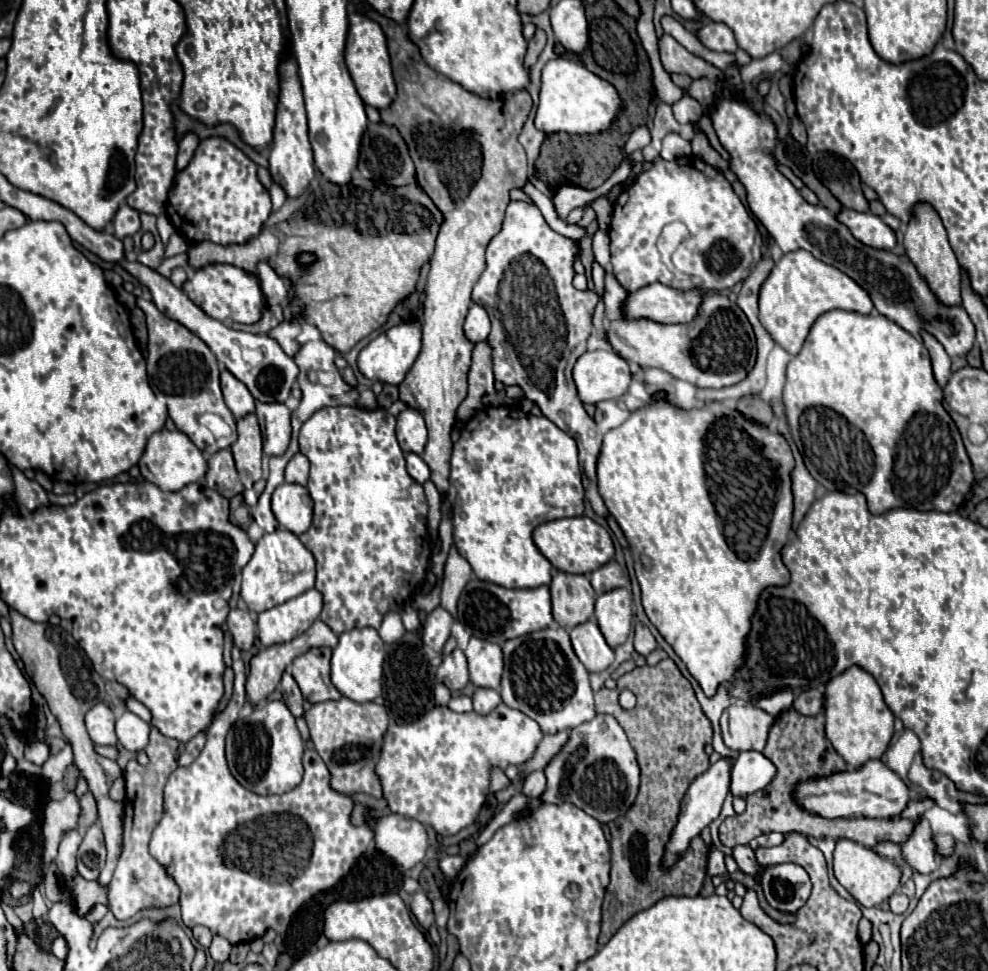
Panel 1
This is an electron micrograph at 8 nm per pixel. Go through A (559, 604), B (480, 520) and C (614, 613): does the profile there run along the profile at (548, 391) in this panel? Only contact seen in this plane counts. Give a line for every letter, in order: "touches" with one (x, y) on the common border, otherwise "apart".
A: apart
B: touches (577, 451)
C: apart

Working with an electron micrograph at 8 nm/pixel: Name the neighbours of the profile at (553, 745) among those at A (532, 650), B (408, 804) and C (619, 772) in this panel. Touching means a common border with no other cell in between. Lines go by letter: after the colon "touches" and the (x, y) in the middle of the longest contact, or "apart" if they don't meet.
A: touches (555, 732)
B: touches (534, 752)
C: touches (559, 750)

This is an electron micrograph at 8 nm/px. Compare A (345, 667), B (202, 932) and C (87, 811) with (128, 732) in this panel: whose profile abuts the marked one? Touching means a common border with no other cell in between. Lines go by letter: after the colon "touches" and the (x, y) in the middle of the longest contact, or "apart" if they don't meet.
A: apart
B: apart
C: apart

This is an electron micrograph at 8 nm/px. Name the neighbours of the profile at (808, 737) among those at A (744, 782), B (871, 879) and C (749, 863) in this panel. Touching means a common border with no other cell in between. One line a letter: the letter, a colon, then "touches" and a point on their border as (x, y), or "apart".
A: touches (771, 780)
B: touches (854, 840)
C: touches (740, 844)

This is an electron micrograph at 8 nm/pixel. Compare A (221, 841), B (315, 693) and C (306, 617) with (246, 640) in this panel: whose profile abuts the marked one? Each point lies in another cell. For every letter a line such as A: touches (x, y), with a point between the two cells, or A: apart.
A: touches (237, 647)
B: apart
C: touches (255, 626)

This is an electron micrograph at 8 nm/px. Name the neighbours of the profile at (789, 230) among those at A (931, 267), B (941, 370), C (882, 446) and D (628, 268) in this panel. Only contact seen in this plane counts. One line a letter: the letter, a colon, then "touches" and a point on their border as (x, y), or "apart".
A: touches (929, 284)
B: touches (938, 342)
C: touches (896, 323)
D: touches (751, 213)

